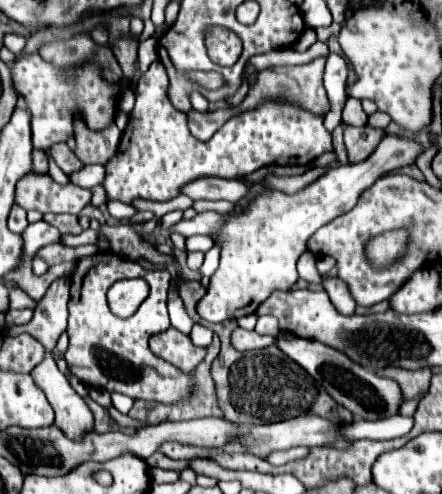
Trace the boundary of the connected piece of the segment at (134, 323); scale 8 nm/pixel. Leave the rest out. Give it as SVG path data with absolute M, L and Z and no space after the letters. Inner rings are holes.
M104 251L80 259L76 263L70 281L72 281L68 303L70 345L66 349L66 363L82 383L106 391L118 391L132 399L156 401L164 405L172 405L192 397L196 387L194 371L184 373L180 367L156 357L148 347L150 335L166 331L170 327L166 309L166 293L170 287L168 271L162 269L144 271L138 263L114 255L112 251ZM132 277L144 277L150 285L150 295L144 299L144 303L132 317L122 319L110 311L106 291L118 279L132 279Z

